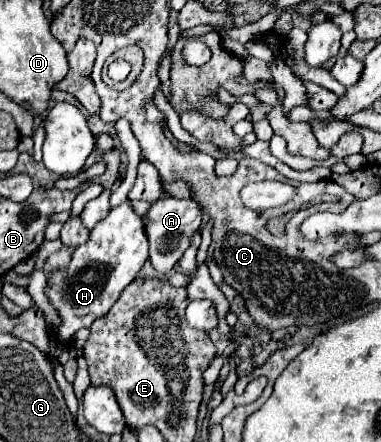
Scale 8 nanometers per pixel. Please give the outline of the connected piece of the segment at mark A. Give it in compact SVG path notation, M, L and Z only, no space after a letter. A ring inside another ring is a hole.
M167 197L151 205L151 209L143 215L143 223L147 229L147 239L151 243L151 263L157 275L165 277L165 273L169 273L175 267L175 263L185 253L185 249L191 245L191 235L201 229L203 219L201 219L201 209L193 199L183 201L183 199Z

